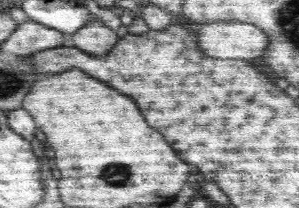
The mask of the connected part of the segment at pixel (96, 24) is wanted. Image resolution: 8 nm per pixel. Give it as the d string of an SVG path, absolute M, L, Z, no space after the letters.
M98 19L72 33L72 45L94 57L107 55L118 39L115 31Z

